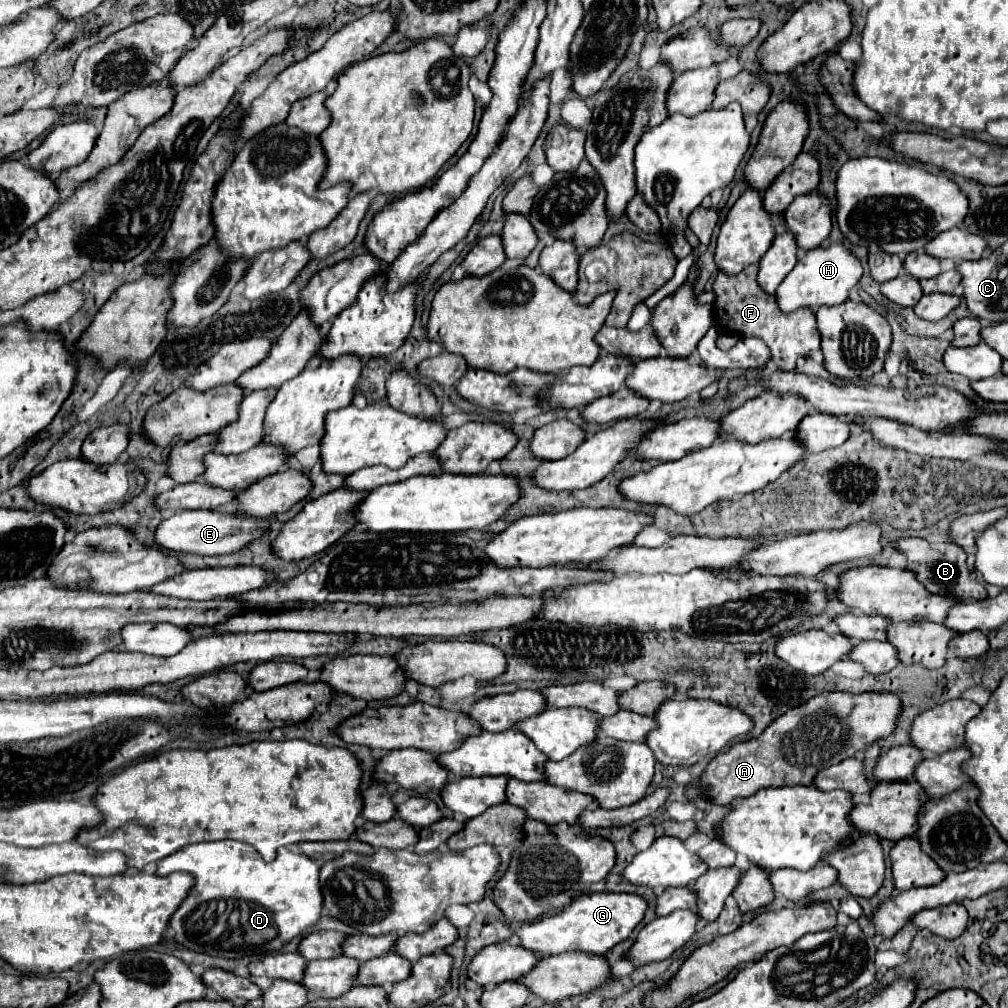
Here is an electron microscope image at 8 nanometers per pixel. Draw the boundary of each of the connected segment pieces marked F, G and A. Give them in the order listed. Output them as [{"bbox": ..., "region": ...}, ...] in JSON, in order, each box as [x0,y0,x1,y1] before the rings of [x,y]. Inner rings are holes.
[{"bbox":[712,265,820,371],"region":[[[756,265],[746,267],[742,273],[730,277],[724,273],[718,273],[712,291],[716,295],[714,309],[716,309],[716,325],[720,329],[730,331],[738,337],[756,337],[762,339],[772,355],[772,361],[786,371],[794,371],[796,359],[810,355],[812,351],[820,349],[820,333],[816,327],[816,317],[810,309],[798,309],[798,313],[778,313],[778,303],[774,301],[774,295],[764,293],[756,283]]]},{"bbox":[516,893,648,955],"region":[[[588,893],[576,897],[566,909],[562,909],[556,915],[538,919],[534,923],[526,923],[516,931],[516,935],[520,937],[520,945],[540,955],[568,951],[604,955],[614,945],[628,939],[634,927],[642,921],[646,909],[648,909],[646,899],[634,893]]]},{"bbox":[702,691,902,805],"region":[[[828,691],[816,695],[778,717],[760,737],[736,743],[726,753],[716,755],[702,775],[702,785],[706,795],[720,805],[730,805],[736,797],[750,797],[764,787],[812,785],[822,769],[854,757],[874,741],[892,735],[900,713],[902,701],[898,693],[870,691],[852,695]]]}]

